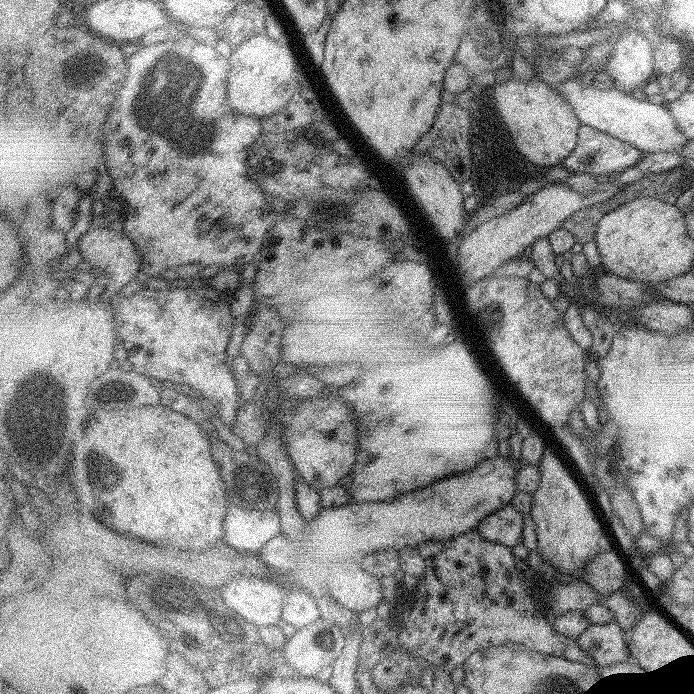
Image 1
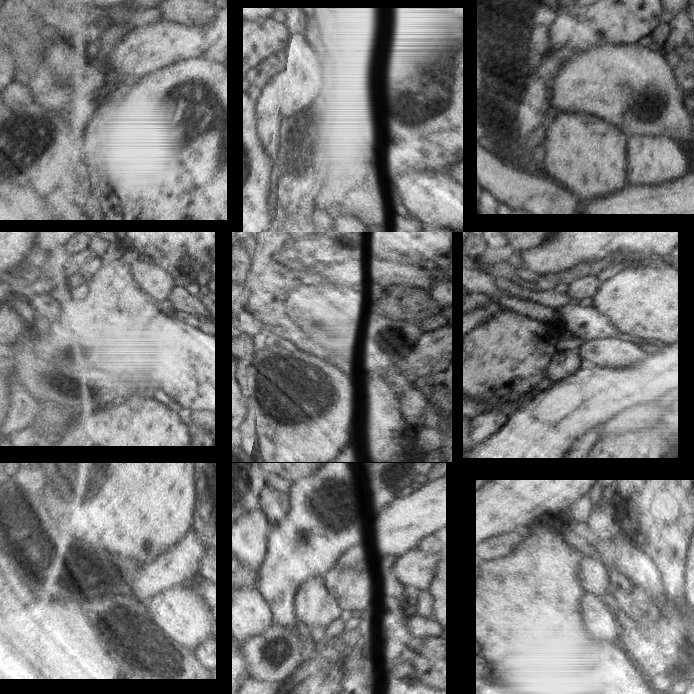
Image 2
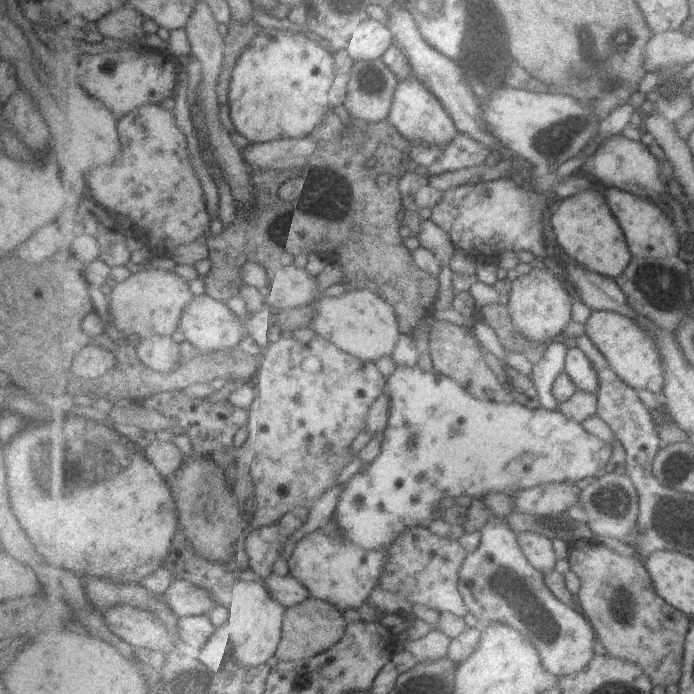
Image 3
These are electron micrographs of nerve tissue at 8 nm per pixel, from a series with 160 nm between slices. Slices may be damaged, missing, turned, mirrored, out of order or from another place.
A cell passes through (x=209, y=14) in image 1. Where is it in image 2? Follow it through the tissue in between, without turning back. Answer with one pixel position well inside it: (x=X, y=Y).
(x=180, y=7)

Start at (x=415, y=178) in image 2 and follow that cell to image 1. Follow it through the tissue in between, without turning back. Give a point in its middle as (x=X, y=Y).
(x=432, y=194)

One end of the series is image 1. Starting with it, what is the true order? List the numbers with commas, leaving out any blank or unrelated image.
1, 2, 3

